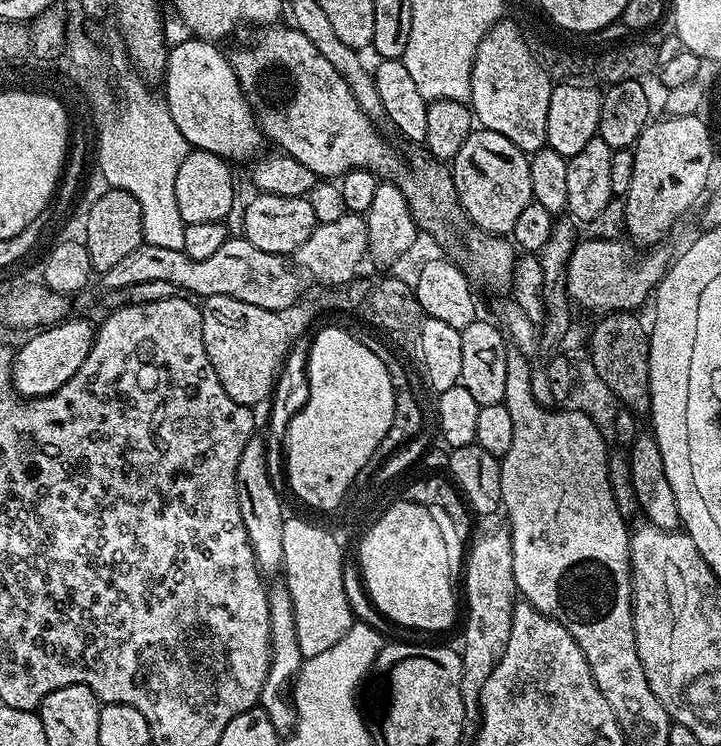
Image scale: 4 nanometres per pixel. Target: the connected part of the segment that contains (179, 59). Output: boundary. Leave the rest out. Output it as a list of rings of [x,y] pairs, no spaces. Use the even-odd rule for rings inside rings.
[[[187,39],[168,48],[162,96],[170,117],[192,148],[213,152],[229,162],[251,161],[261,151],[262,133],[256,125],[256,115],[238,86],[231,59],[225,53],[223,56],[213,41]]]

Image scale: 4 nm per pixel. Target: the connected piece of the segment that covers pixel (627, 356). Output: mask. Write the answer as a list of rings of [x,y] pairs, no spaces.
[[[631,312],[605,313],[593,328],[588,340],[588,359],[600,379],[614,391],[619,403],[638,414],[647,415],[649,402],[649,331]]]

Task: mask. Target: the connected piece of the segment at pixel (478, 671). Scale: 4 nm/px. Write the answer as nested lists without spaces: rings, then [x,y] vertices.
[[[501,528],[484,535],[470,550],[464,572],[466,592],[466,622],[460,653],[462,660],[462,702],[465,721],[475,723],[480,717],[481,687],[490,678],[505,653],[513,625],[516,605],[516,582],[513,576],[513,548],[511,533]]]

